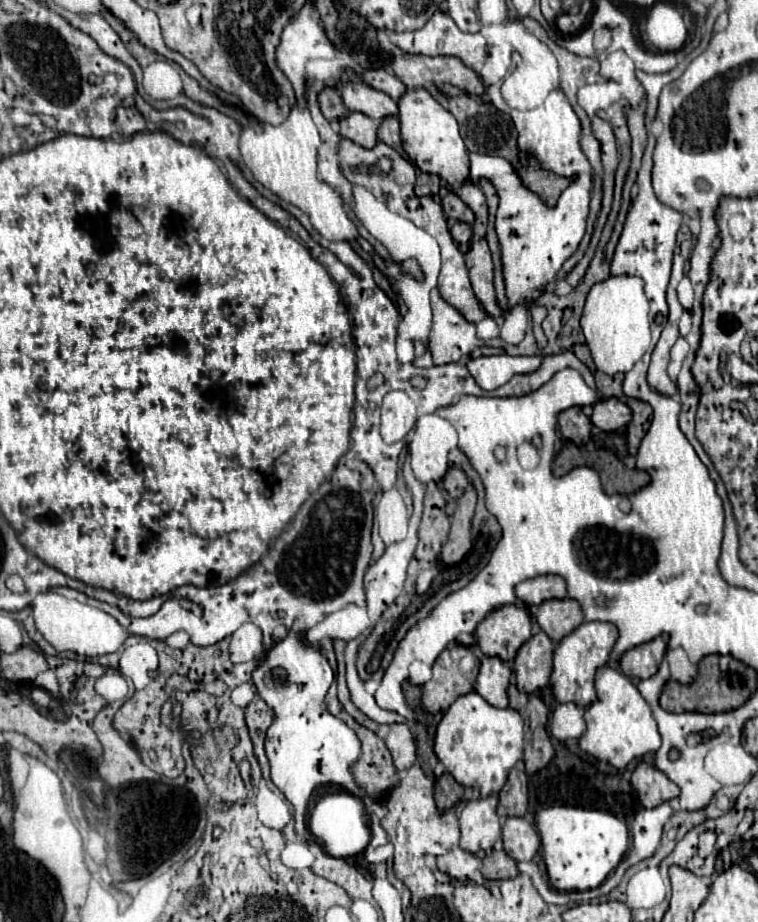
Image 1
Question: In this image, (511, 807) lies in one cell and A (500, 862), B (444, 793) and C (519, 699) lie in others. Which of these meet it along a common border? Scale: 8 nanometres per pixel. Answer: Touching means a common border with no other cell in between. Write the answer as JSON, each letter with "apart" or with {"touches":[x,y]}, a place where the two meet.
{"A":"apart","B":"apart","C":{"touches":[524,767]}}

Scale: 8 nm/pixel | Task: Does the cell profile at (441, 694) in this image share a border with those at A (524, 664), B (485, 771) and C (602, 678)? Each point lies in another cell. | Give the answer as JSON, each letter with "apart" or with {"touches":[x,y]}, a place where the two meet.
{"A":"apart","B":{"touches":[457,698]},"C":"apart"}

